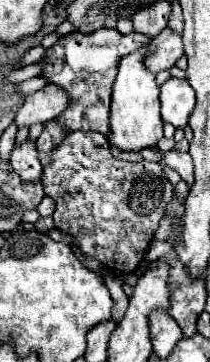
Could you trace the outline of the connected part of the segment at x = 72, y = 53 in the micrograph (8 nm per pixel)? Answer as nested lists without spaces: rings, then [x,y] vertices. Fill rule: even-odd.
[[[101,28],[93,34],[73,32],[69,36],[61,36],[59,42],[47,48],[43,56],[43,72],[49,84],[61,86],[69,94],[69,106],[55,118],[67,130],[93,130],[105,136],[111,134],[109,126],[109,102],[111,102],[111,86],[117,74],[117,64],[125,54],[135,52],[149,40],[137,32],[123,36],[115,28]]]

